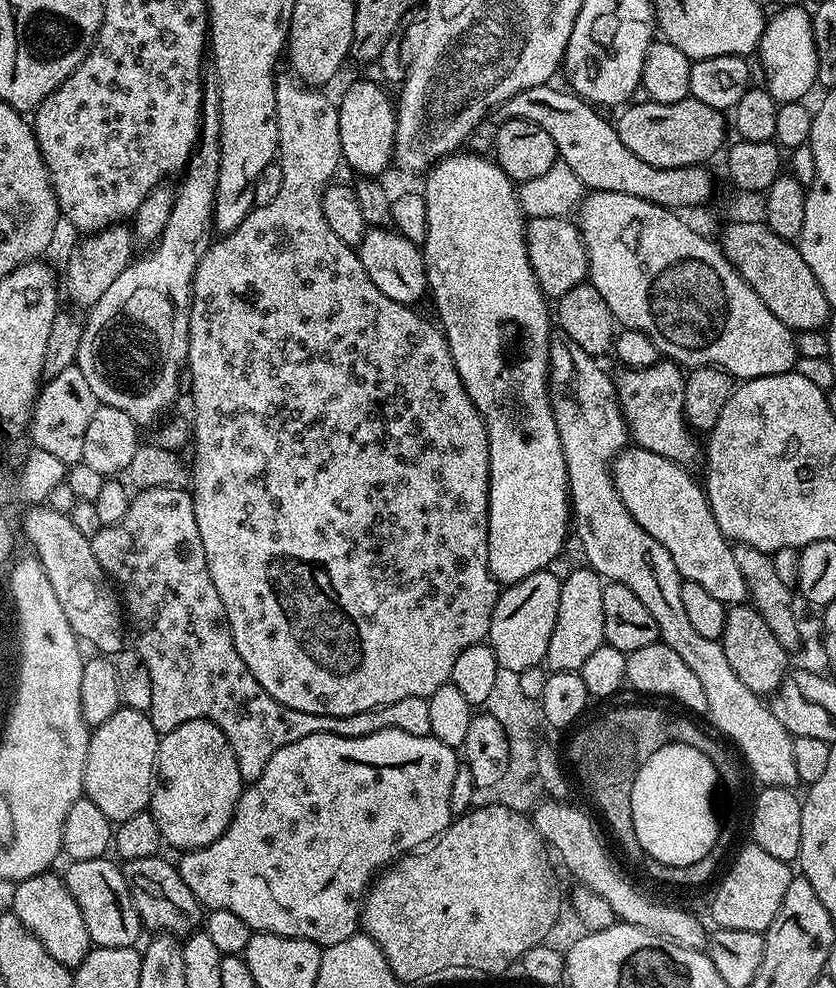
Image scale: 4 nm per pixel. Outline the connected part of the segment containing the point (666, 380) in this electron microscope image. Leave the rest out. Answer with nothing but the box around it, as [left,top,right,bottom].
[614,358,701,466]

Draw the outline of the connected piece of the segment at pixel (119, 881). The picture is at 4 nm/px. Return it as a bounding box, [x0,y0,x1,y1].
[62,859,142,948]

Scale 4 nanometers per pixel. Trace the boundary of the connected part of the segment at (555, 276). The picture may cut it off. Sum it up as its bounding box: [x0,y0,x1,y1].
[524,216,588,298]

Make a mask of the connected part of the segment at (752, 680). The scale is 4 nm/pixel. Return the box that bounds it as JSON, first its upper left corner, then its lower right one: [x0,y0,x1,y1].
[719,603,790,698]

